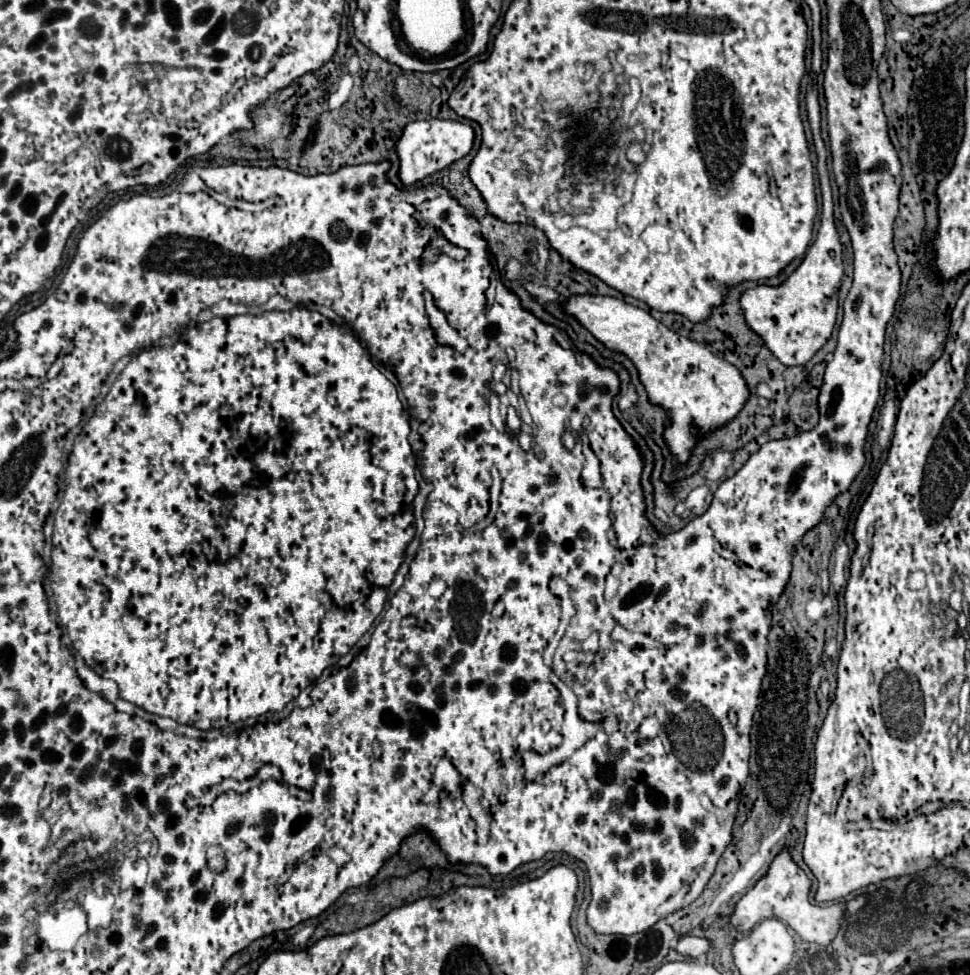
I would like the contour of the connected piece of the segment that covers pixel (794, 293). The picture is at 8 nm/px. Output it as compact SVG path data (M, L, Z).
M807 92L807 116L811 122L813 144L817 152L817 174L821 186L821 226L815 242L807 248L799 268L781 286L755 286L741 296L741 308L749 328L763 338L767 348L785 364L807 364L813 354L831 338L837 320L837 294L843 278L843 246L833 220L833 196L829 172L825 164L825 142L821 138L821 106L819 92Z

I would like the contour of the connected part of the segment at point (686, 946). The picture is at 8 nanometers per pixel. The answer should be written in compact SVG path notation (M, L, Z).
M683 936L683 938L677 942L675 950L681 952L681 954L685 954L685 956L699 958L699 956L703 956L703 954L709 950L709 940L697 938L697 936Z

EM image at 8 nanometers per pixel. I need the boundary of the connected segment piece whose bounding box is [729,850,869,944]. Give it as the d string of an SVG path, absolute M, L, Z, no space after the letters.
M781 850L773 864L769 866L769 872L737 902L735 912L731 914L731 924L737 928L737 932L749 932L755 924L767 920L767 918L781 918L787 922L805 942L817 942L817 944L829 944L835 934L839 924L845 920L845 910L851 914L857 912L861 906L865 906L869 900L865 896L855 898L853 902L843 902L843 904L829 904L829 906L815 906L809 902L809 890L811 890L811 880L805 876L805 872L791 860L787 850Z

